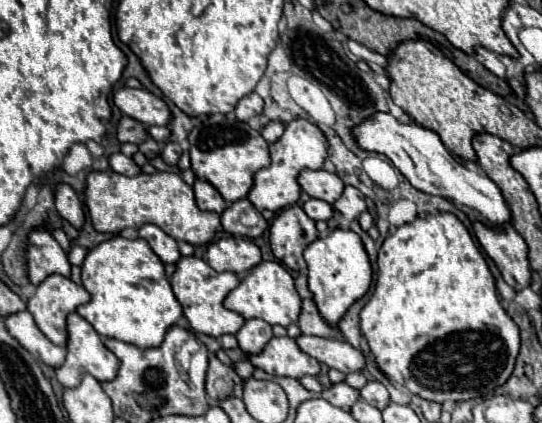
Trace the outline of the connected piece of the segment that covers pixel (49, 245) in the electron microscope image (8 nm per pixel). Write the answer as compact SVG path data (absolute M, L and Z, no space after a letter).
M31 231L25 245L27 255L27 277L33 285L39 285L45 277L59 273L69 277L71 265L67 253L47 231Z

